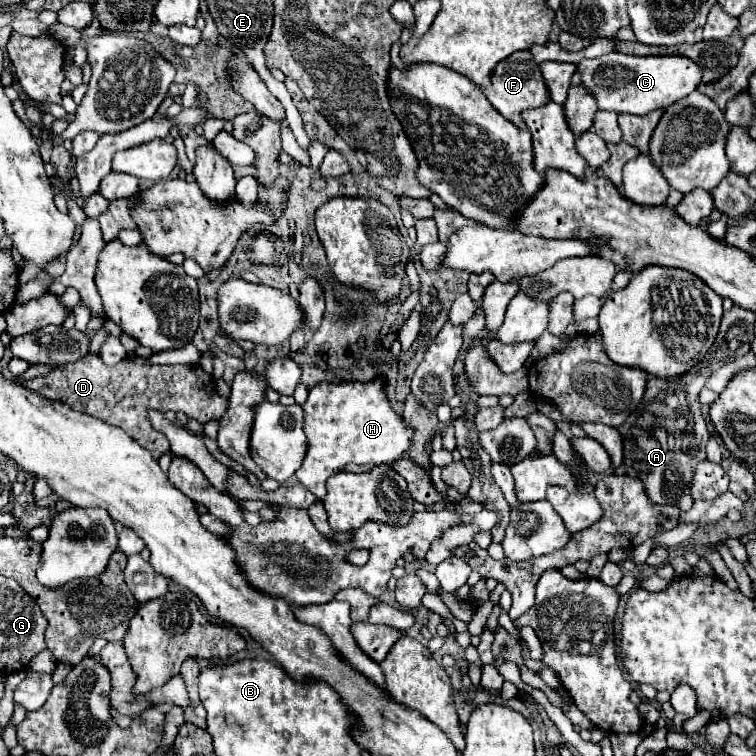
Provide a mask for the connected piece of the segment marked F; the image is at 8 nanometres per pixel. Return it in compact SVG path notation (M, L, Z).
M522 50L522 52L514 52L510 54L510 58L504 58L502 62L498 62L498 66L494 68L494 74L490 78L492 82L488 86L480 86L482 94L488 98L488 102L512 124L516 124L518 128L526 128L526 124L522 122L522 110L528 108L540 108L544 104L550 102L544 78L540 74L538 64L534 62L530 50Z

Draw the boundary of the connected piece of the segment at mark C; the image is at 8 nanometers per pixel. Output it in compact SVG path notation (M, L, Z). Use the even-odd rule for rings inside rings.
M622 52L604 54L592 60L584 58L578 62L578 74L582 86L596 98L598 108L636 116L674 104L694 92L702 78L698 64L684 56L630 56Z

